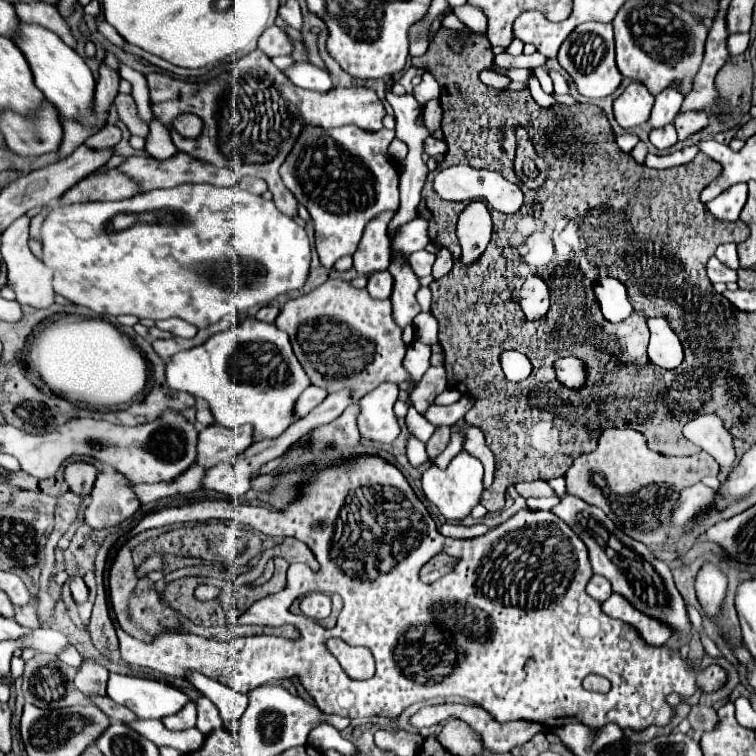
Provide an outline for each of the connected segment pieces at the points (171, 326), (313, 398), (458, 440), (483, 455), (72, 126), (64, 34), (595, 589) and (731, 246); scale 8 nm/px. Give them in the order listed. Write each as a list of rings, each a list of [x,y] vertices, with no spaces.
[[[175,317],[157,321],[155,325],[157,325],[159,329],[163,329],[163,331],[171,331],[171,333],[177,335],[177,337],[193,337],[193,335],[197,333],[197,327],[195,327],[195,325],[191,325],[191,323],[183,321],[183,319],[175,319]]]
[[[307,387],[307,391],[303,391],[303,395],[295,401],[295,415],[307,415],[313,407],[317,407],[323,399],[327,397],[327,391],[321,387]]]
[[[459,419],[455,424],[450,427],[451,438],[446,449],[435,459],[435,463],[441,467],[441,469],[445,469],[447,467],[447,463],[459,453],[462,449],[465,431],[463,429],[459,429],[458,426],[462,426],[465,424],[465,419]]]
[[[469,425],[469,429],[467,429],[467,439],[465,439],[465,445],[463,445],[463,447],[483,463],[483,467],[485,467],[483,487],[491,487],[491,483],[493,483],[493,471],[495,471],[495,459],[493,459],[491,449],[489,449],[487,443],[485,443],[483,433],[481,433],[477,427],[471,427],[471,425]]]
[[[65,121],[63,131],[65,131],[65,137],[63,137],[63,143],[59,147],[59,155],[67,157],[79,147],[79,143],[85,143],[85,139],[89,135],[93,135],[97,129],[87,129],[87,127],[79,125],[77,121]]]
[[[35,1],[35,3],[17,3],[15,11],[17,11],[21,21],[35,23],[35,25],[41,25],[41,27],[57,33],[69,47],[77,45],[77,39],[73,37],[67,21],[59,15],[57,7],[51,7],[47,3]]]
[[[593,575],[587,583],[587,593],[597,599],[597,601],[605,601],[613,591],[611,591],[611,583],[607,583],[607,579],[603,579],[603,575]]]
[[[725,243],[719,245],[715,251],[715,257],[727,265],[729,269],[739,269],[739,259],[737,259],[737,251],[735,251],[735,243]]]

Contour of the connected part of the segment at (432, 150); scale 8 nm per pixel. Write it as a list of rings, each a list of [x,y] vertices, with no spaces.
[[[427,137],[427,143],[423,143],[423,151],[429,155],[429,157],[435,157],[435,155],[441,155],[447,151],[447,145],[443,141],[437,141],[437,139],[431,139]]]

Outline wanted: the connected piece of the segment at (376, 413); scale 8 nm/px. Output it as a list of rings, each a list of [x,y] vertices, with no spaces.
[[[381,383],[359,401],[361,415],[357,423],[363,437],[379,443],[395,441],[395,437],[399,435],[399,423],[393,413],[393,403],[397,401],[397,395],[399,385]]]

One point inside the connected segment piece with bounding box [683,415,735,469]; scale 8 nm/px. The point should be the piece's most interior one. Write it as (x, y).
(707, 431)

